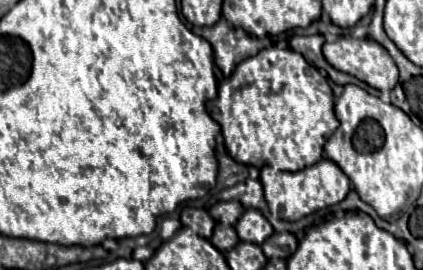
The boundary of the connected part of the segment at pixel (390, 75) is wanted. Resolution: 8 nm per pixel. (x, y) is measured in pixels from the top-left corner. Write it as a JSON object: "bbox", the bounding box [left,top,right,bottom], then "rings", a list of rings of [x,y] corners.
{"bbox":[323,37,399,89],"rings":[[[341,37],[335,43],[325,43],[323,45],[323,55],[327,59],[327,63],[331,67],[335,67],[341,73],[349,73],[353,77],[357,77],[359,81],[367,83],[373,89],[393,89],[397,85],[399,79],[399,71],[397,65],[393,63],[391,55],[385,51],[385,47],[381,47],[377,41],[373,39],[353,39],[353,37]]]}

